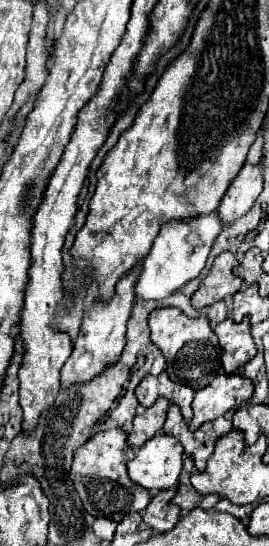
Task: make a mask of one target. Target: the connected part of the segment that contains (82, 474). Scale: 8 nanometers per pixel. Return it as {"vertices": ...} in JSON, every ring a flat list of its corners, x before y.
{"vertices":[[107,430,95,434,81,448,75,450,75,460,71,466,71,480,79,492,85,510,93,518,109,518,119,522,127,512,143,512,151,502,151,492,135,484,127,476,127,462,133,458,133,450,127,444,127,434,123,430]]}

